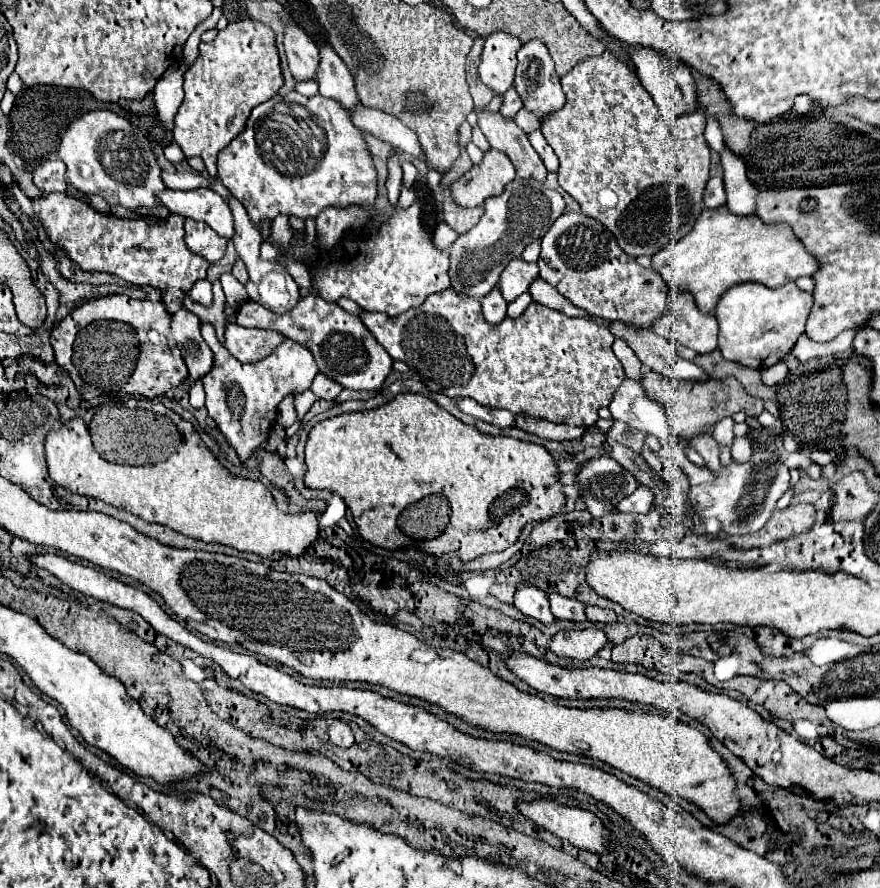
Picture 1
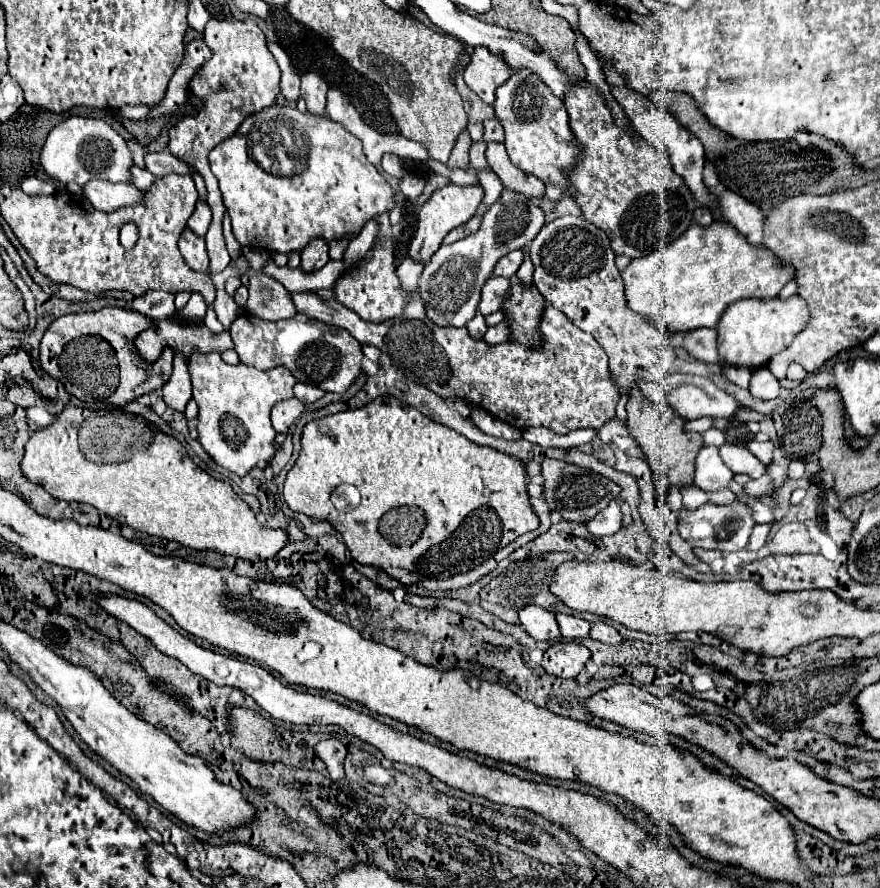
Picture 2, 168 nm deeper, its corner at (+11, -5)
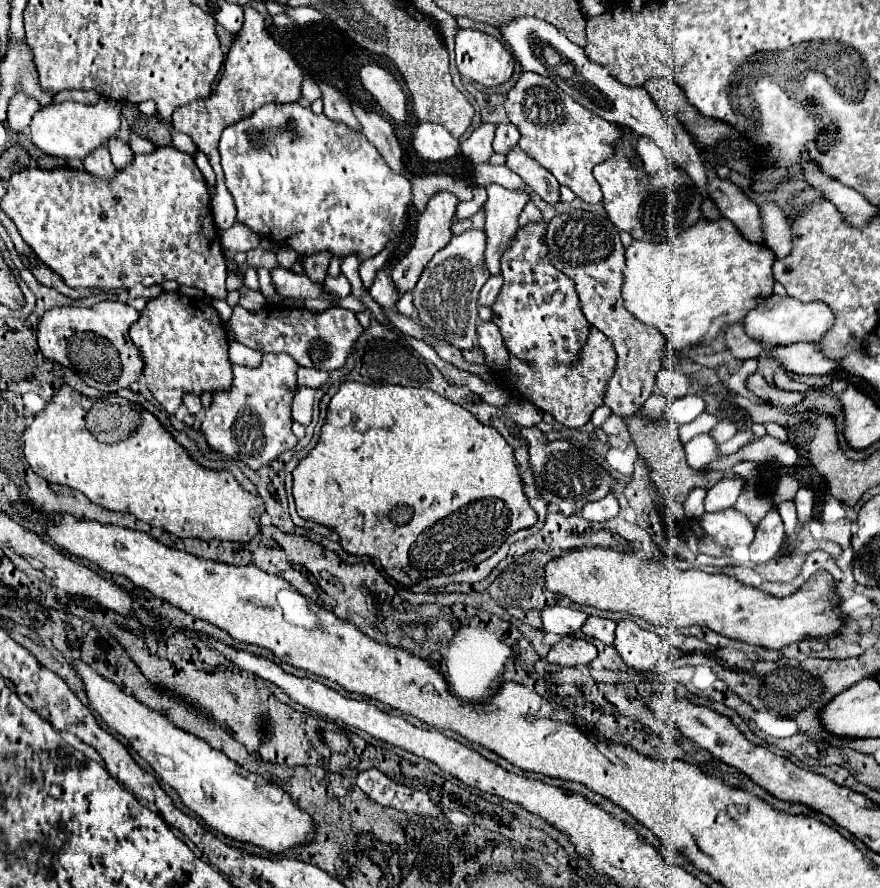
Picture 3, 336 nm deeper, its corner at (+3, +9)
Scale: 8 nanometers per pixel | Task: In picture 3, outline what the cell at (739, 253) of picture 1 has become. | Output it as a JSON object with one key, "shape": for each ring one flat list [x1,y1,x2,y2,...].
{"shape":[[720,218,714,224,708,220,698,220,694,228,678,234,674,240,652,244,652,242,632,242,626,250,626,268,622,284,624,308,642,324,654,326,666,338,666,348,670,354,678,354,684,348,698,344,712,344,716,336,724,332,726,326,742,322,742,318,758,306,760,296,770,298,774,276,772,264,776,260,770,248,760,244,750,244,730,220]]}

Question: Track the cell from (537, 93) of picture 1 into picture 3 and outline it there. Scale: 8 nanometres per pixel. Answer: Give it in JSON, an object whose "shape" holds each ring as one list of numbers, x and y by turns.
{"shape":[[524,72,520,76,520,80,516,82,516,86,508,92,506,96,506,114,510,118,510,122,518,128,520,132,520,142,518,146,532,158,536,160,540,166,544,166,546,170,550,170,556,180,562,186,572,188,572,192,582,198,588,204,598,204,602,202,602,192,598,182,592,176,592,168,608,158,614,156,614,144,622,138,622,128,616,124,610,124,598,116,594,116,590,110,574,104,574,98,568,96,566,92,562,92,550,78,546,76,538,76,534,72]]}

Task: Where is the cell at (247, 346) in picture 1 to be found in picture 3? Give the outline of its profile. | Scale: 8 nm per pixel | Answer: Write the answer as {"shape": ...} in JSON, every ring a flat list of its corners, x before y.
{"shape":[[162,292,148,300,128,334,142,356,142,374,148,378,150,392,168,414,176,414,186,394,200,396,232,386,228,334,216,308,208,302,184,296,182,292]]}

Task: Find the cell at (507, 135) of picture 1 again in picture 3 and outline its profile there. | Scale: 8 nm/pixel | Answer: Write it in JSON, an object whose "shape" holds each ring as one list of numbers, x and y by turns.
{"shape":[[518,146,508,152,506,166,512,172,516,172,544,202,548,202,548,204,560,202,558,180,554,180,554,176,550,172,546,172,546,168,534,164,534,160,530,160,530,156,526,156,526,152,522,152]]}

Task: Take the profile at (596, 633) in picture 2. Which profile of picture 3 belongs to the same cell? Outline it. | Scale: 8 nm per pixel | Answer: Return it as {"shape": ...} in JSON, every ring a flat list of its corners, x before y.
{"shape":[[620,620,616,626,616,650,624,664,636,672,658,672,660,664,670,660,670,644,654,632,642,630,632,620]]}

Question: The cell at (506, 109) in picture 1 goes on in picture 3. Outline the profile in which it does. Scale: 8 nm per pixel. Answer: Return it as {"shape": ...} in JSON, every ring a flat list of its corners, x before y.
{"shape":[[500,124,496,128,496,138,494,138,494,152,508,154,520,140,520,132,514,128,514,124]]}

